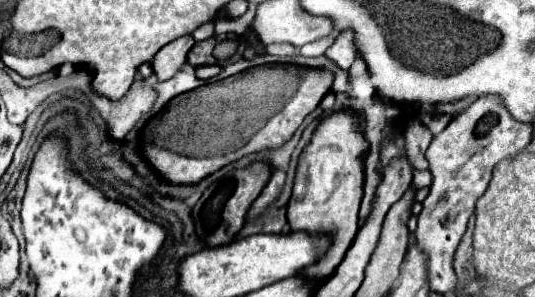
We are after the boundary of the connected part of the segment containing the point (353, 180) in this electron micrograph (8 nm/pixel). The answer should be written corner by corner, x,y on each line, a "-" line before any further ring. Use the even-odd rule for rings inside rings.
339,109
329,113
317,125
311,143
303,149
297,165
297,177
293,195
287,209
291,231
331,233
333,243
315,265
303,273
315,279
327,279
333,275
345,251
351,247
359,231
359,207
363,199
363,175
365,175
365,151
369,147
365,135
361,135
363,115
355,109

